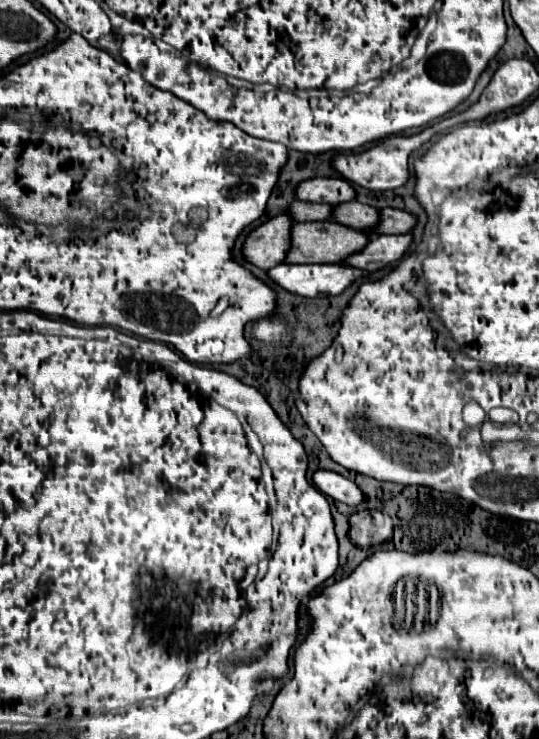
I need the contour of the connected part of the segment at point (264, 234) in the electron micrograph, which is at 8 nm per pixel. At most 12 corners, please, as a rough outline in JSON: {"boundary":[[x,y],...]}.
{"boundary":[[283,213],[253,229],[245,259],[265,271],[291,249],[293,217]]}

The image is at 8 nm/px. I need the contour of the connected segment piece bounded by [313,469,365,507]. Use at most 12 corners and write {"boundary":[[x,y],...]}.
{"boundary":[[327,469],[313,483],[323,495],[357,507],[365,499],[355,481]]}

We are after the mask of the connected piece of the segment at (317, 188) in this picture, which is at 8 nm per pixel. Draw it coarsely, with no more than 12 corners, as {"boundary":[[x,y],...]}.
{"boundary":[[341,177],[299,183],[297,197],[311,203],[355,201]]}

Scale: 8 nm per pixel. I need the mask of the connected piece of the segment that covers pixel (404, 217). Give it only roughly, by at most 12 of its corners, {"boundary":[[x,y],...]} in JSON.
{"boundary":[[381,209],[373,233],[399,235],[417,225],[407,211]]}

